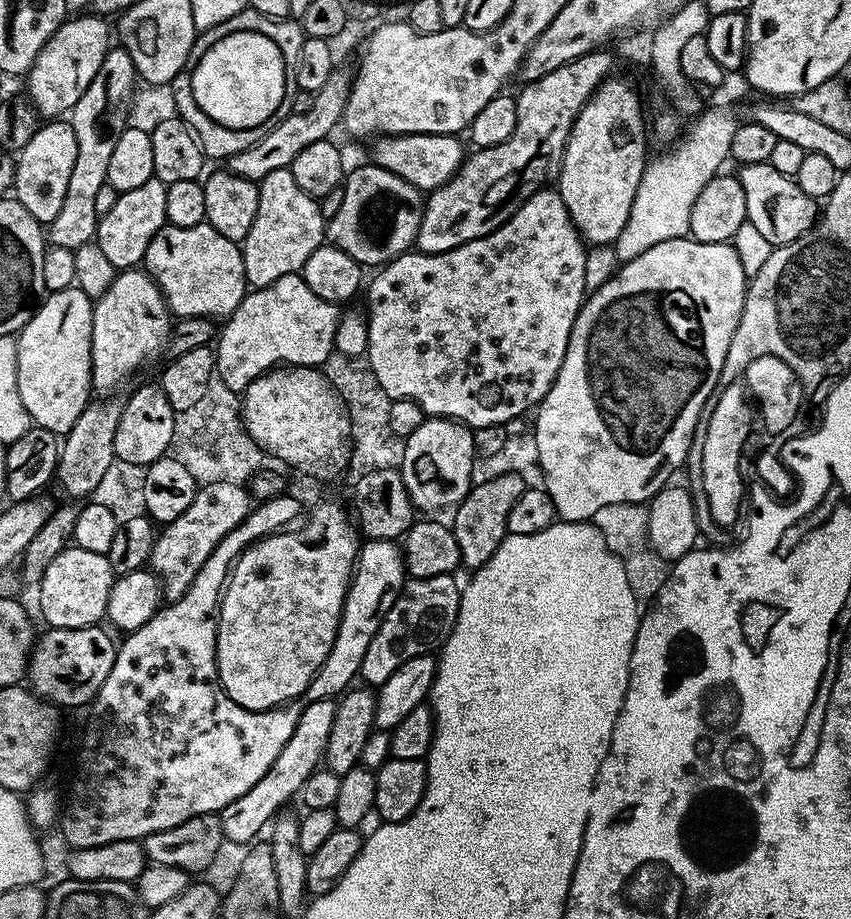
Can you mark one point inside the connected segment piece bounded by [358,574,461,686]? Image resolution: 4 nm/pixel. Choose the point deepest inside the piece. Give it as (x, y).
(422, 618)

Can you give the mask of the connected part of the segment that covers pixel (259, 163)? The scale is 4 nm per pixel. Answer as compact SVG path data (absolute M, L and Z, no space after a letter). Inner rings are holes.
M339 74L331 75L329 80L316 92L314 106L310 106L306 114L292 112L285 116L282 122L278 122L278 126L274 126L274 130L270 130L270 134L263 136L257 144L227 157L227 171L235 176L245 176L247 180L258 182L263 176L270 174L270 170L282 170L291 166L294 158L298 158L298 154L302 154L306 146L319 140L327 140L333 135L331 132L335 130L336 123L342 120L348 107L349 91L349 77L339 76Z

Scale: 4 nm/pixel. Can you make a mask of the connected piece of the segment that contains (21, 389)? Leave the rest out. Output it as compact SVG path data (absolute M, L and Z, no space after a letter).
M71 287L57 292L48 292L40 309L25 319L16 340L16 389L26 406L33 425L57 434L67 434L85 408L89 407L88 392L92 386L92 310L93 297L87 296L81 288Z

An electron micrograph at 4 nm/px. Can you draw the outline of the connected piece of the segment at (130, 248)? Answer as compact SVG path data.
M158 179L142 182L138 190L121 192L111 207L110 212L99 217L96 226L95 244L102 246L106 259L118 270L135 268L143 261L146 250L158 234L158 230L165 227L168 215L166 214L167 187Z

